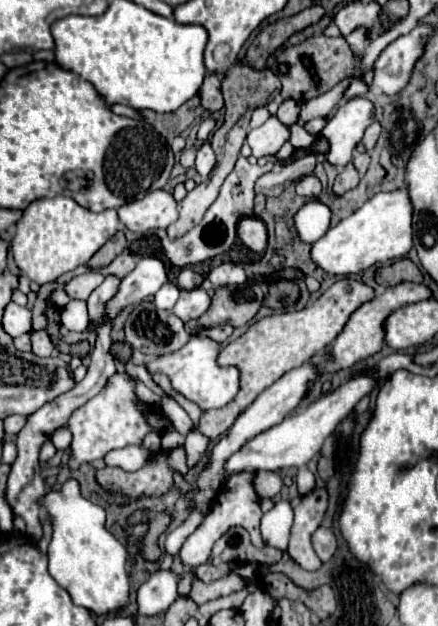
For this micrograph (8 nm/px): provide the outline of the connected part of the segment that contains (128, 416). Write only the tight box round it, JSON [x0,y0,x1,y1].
[67,373,153,469]

